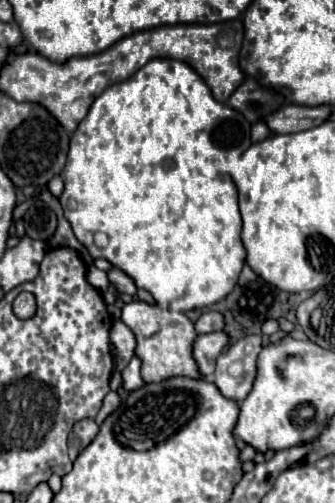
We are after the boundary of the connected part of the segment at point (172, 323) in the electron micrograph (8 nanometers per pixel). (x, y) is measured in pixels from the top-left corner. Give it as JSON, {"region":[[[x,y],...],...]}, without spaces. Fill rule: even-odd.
{"region":[[[145,301],[125,303],[121,309],[121,321],[133,331],[137,345],[135,357],[141,359],[141,377],[147,383],[159,383],[165,377],[201,377],[197,371],[197,363],[193,359],[193,341],[197,337],[193,323],[185,313],[175,313],[169,309],[161,309],[159,305],[149,305]]]}

